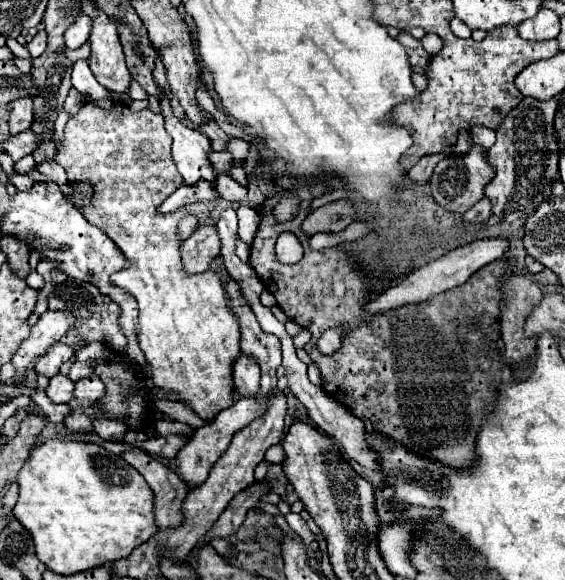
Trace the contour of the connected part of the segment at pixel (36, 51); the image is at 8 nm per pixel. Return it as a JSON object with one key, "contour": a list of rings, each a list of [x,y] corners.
{"contour":[[[40,30],[40,32],[32,38],[32,42],[30,42],[30,44],[26,44],[28,52],[32,54],[32,58],[38,58],[38,56],[46,50],[46,40],[48,40],[46,32],[44,32],[44,30]]]}

